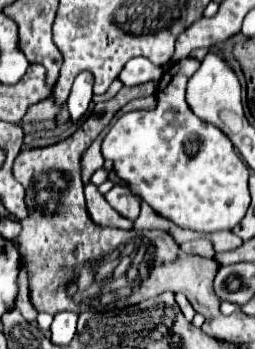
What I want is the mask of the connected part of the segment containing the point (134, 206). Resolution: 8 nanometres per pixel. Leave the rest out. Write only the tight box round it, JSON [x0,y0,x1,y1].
[106,185,142,219]

